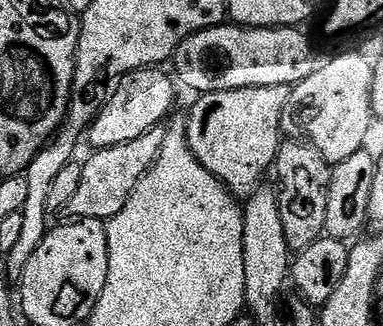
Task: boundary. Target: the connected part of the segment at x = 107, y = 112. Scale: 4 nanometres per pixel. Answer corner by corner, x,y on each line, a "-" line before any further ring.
143,69
121,76
116,83
118,88
109,92
110,100
107,103
105,100
104,106
98,112
98,118
88,128
88,143
90,139
91,148
111,147
124,141
136,141
136,137
159,126
174,107
176,83
169,74
167,75
162,69

